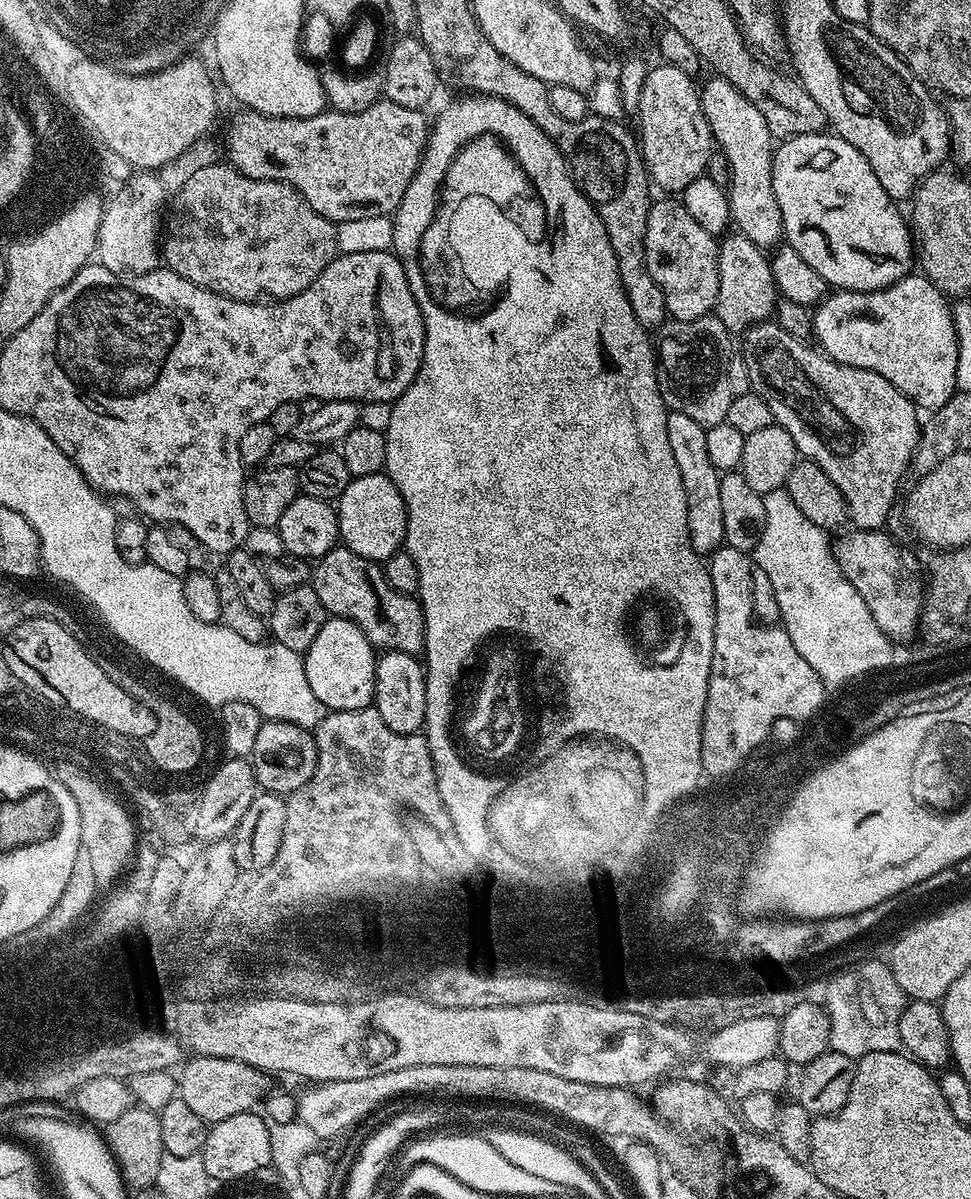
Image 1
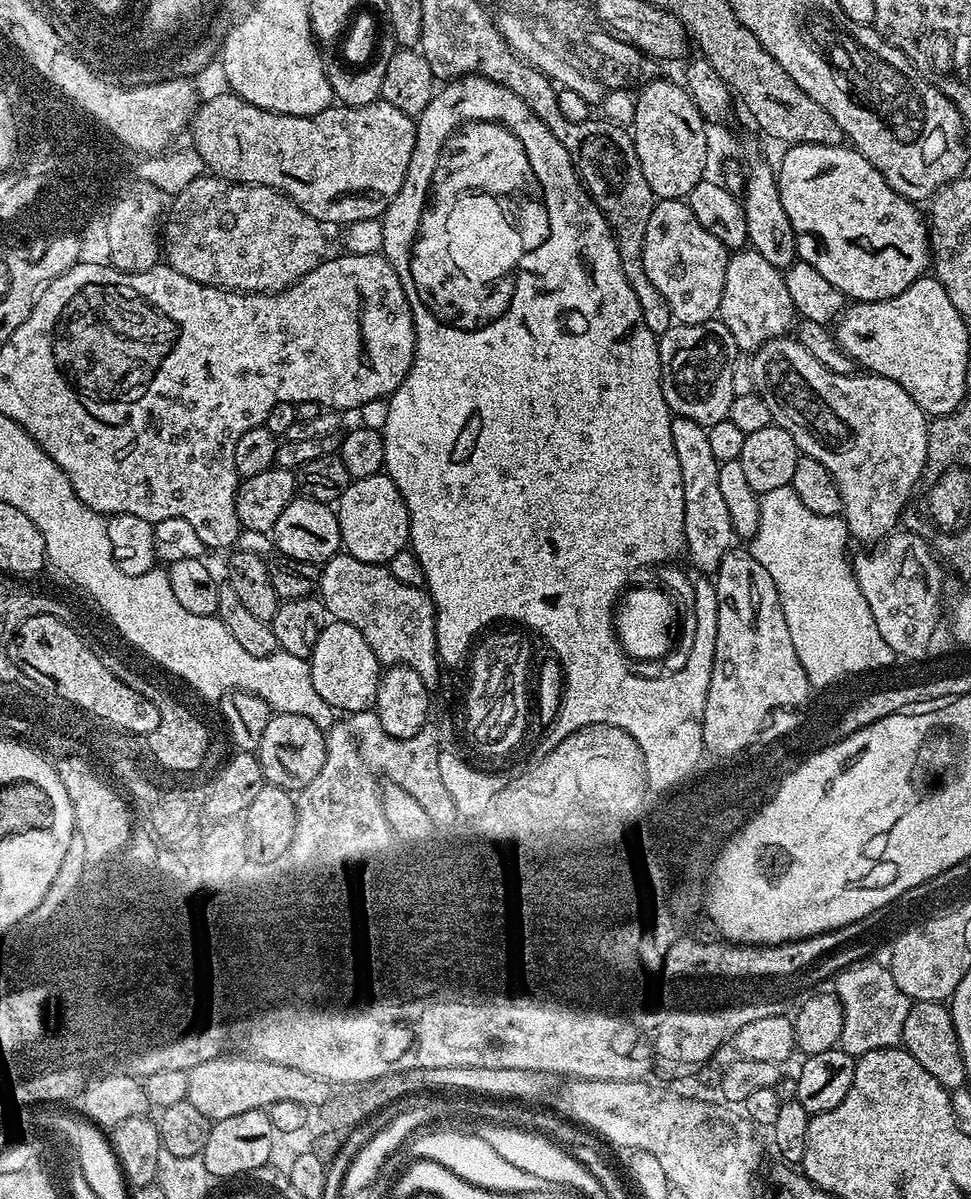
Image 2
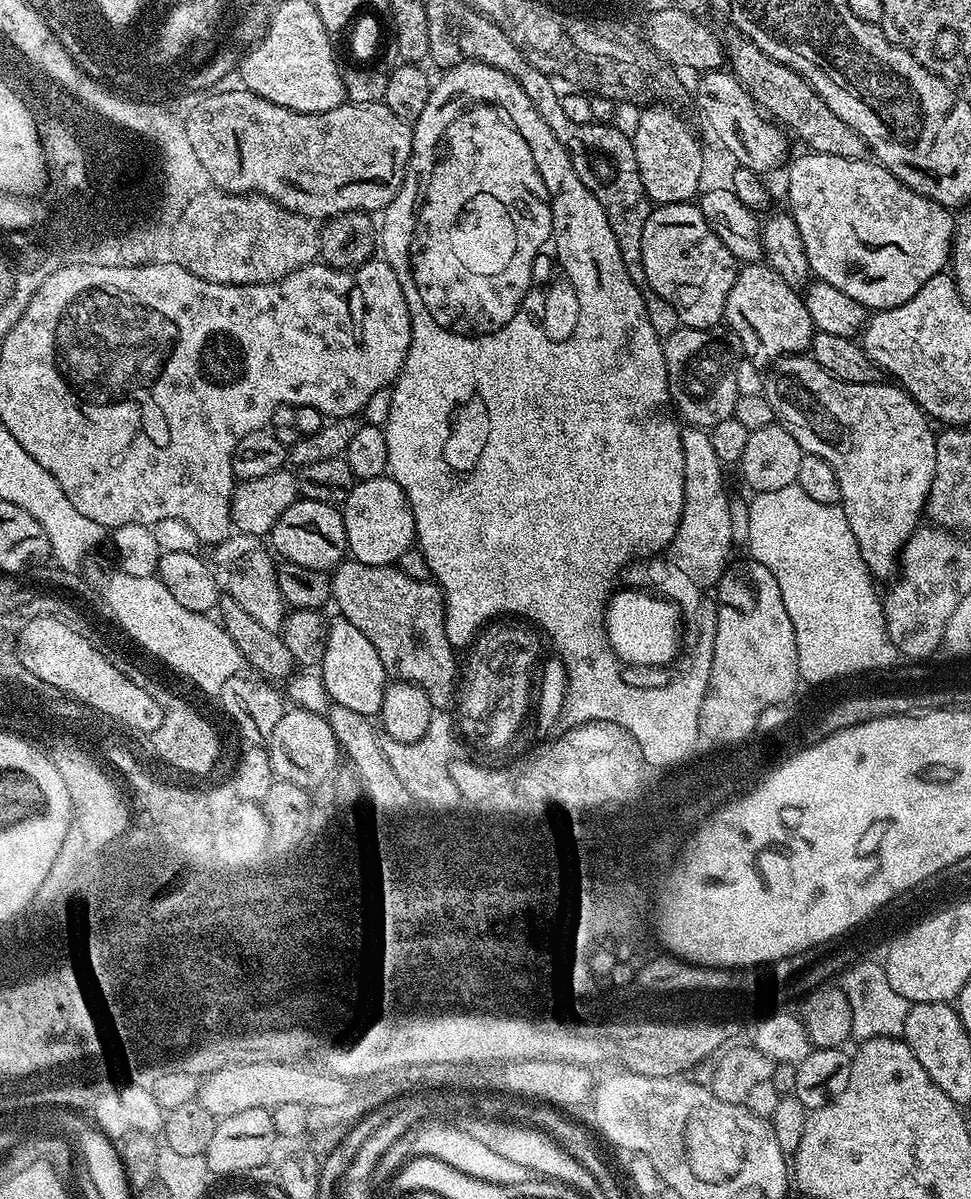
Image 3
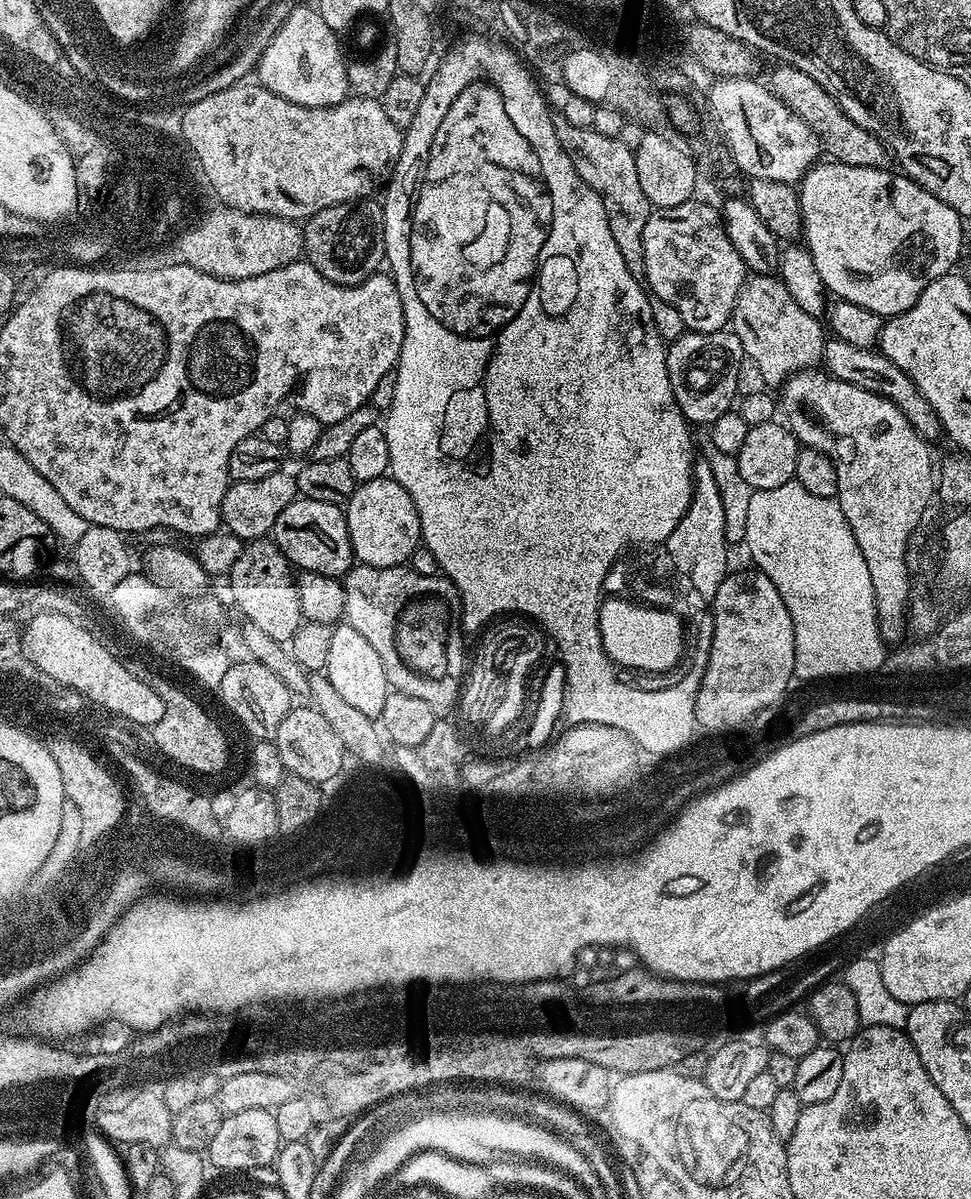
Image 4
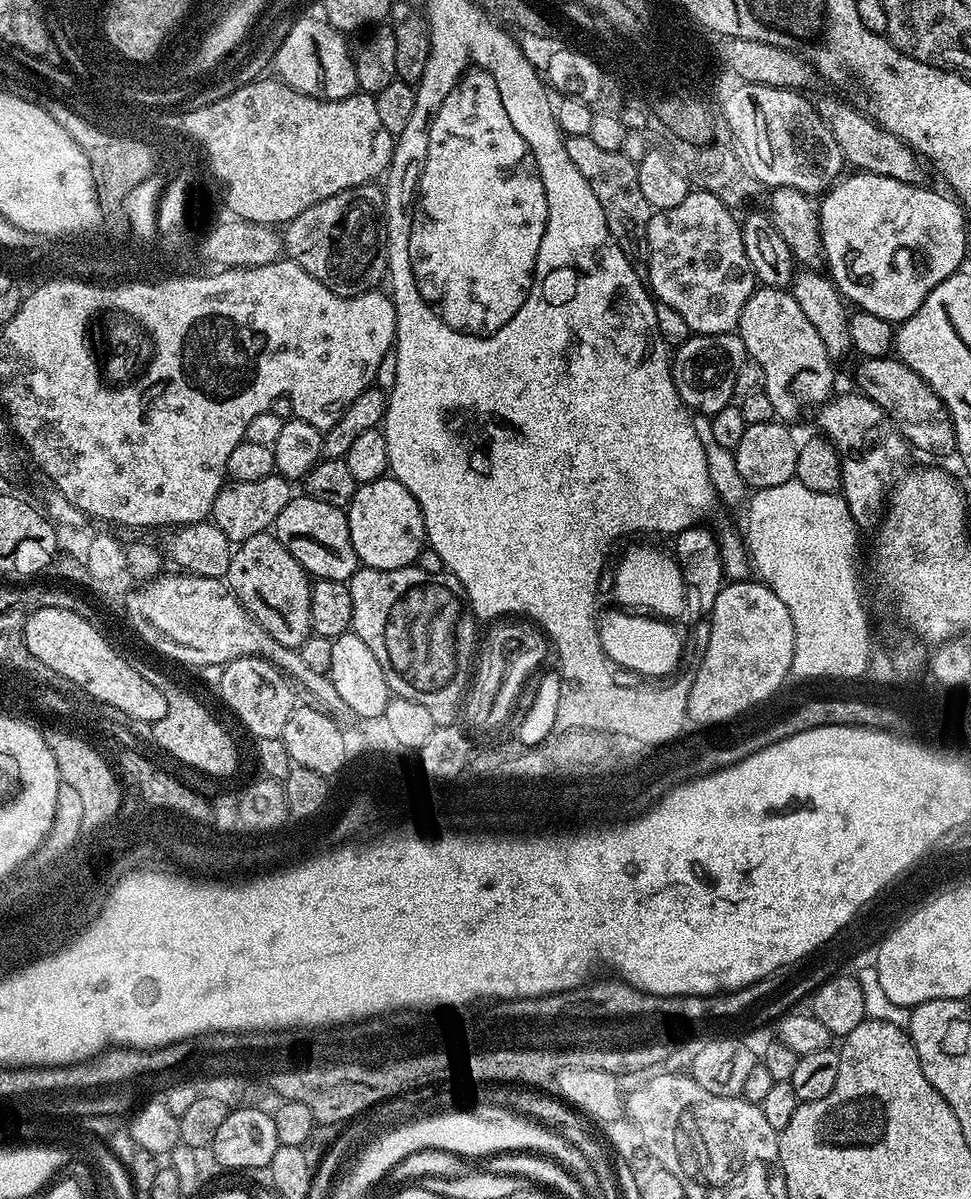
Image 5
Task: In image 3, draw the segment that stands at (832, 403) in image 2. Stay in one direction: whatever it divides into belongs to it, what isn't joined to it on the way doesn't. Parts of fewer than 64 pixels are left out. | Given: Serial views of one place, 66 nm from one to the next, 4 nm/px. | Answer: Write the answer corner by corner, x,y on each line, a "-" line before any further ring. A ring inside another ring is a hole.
808,354
781,356
779,360
773,360
763,379
762,395
766,402
770,402
777,421
791,432
804,453
830,462
835,470
840,487
840,504
846,514
846,522
850,522
850,530
854,530
858,550
873,577
877,581
887,581
897,571
904,541
912,536
925,515
928,491
936,475
937,433
932,432
929,417
895,383
842,382
826,374
826,370
822,370

